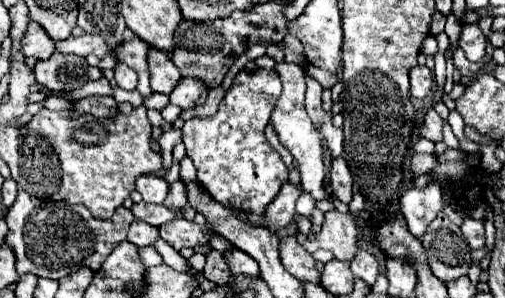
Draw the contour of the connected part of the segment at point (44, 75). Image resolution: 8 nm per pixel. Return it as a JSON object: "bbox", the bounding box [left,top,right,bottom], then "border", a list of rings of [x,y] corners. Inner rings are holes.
{"bbox":[34,53,102,91],"border":[[[54,53],[46,61],[38,61],[34,67],[36,81],[52,91],[74,91],[84,87],[88,81],[102,77],[100,69],[90,67],[84,57],[70,53]]]}

